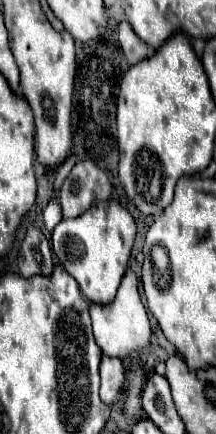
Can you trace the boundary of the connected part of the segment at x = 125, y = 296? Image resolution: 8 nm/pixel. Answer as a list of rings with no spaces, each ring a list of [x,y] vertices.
[[[129,268],[121,280],[119,292],[111,304],[89,304],[91,320],[93,320],[93,334],[97,346],[103,350],[105,356],[117,356],[123,362],[133,362],[139,356],[147,356],[153,348],[151,344],[151,322],[147,316],[147,310],[141,302],[139,294],[139,280],[137,274]]]

